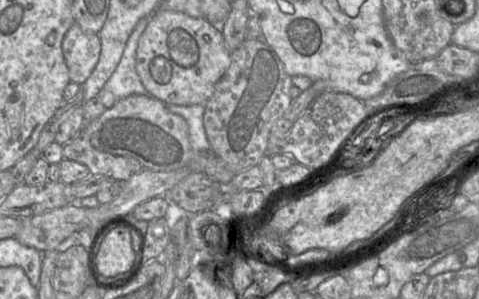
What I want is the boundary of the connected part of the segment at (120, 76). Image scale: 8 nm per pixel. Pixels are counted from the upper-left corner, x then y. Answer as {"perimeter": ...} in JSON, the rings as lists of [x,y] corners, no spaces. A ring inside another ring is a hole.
{"perimeter":[[[140,29],[139,33],[138,30],[133,30],[116,70],[97,95],[106,108],[111,108],[116,102],[130,95],[148,94],[136,71],[136,51],[145,29]]]}

